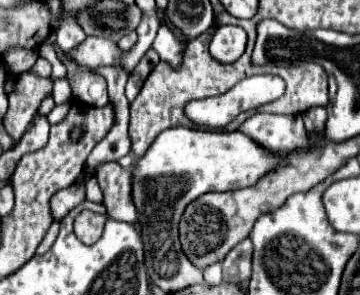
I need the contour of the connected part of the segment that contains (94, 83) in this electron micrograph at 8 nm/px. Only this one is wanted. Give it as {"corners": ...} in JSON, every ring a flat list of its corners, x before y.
{"corners":[[50,34,46,40,46,44,52,44,58,52,58,58,66,64,68,68,68,80,70,80,70,86,72,86,72,94,74,98,90,104,90,106,96,106,96,100,98,100,98,94,102,94,102,90,107,91,107,83,102,76,94,74,92,70,88,68,80,68,78,64,70,62,64,58,62,50,54,44,54,34]]}

